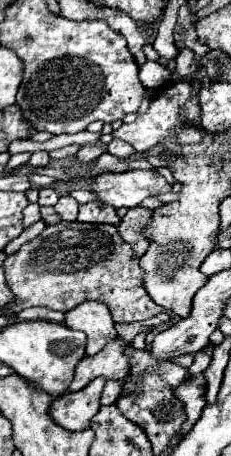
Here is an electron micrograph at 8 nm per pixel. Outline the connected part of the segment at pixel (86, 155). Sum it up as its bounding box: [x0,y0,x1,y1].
[76,144,104,164]

